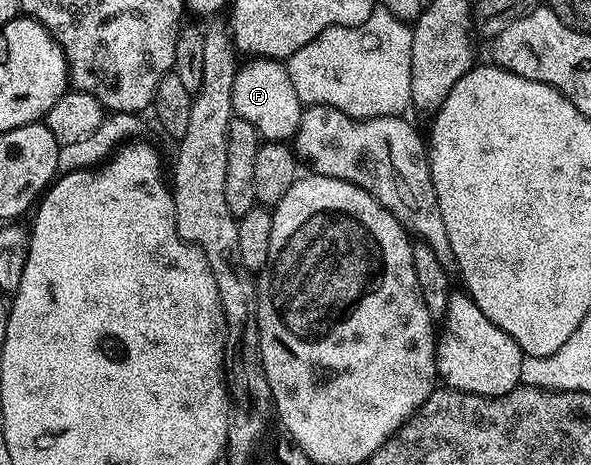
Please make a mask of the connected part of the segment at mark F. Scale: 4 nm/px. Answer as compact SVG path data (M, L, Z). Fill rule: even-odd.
M254 59L250 63L247 66L242 65L235 76L234 115L252 122L264 141L288 143L296 139L303 103L295 92L295 84L291 84L288 65L276 59Z

